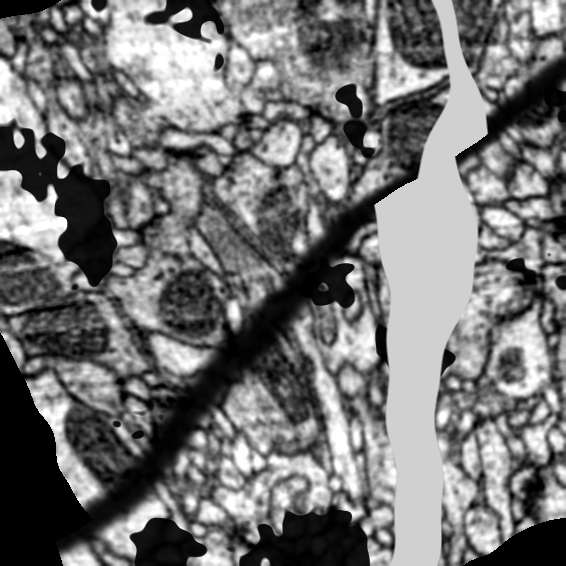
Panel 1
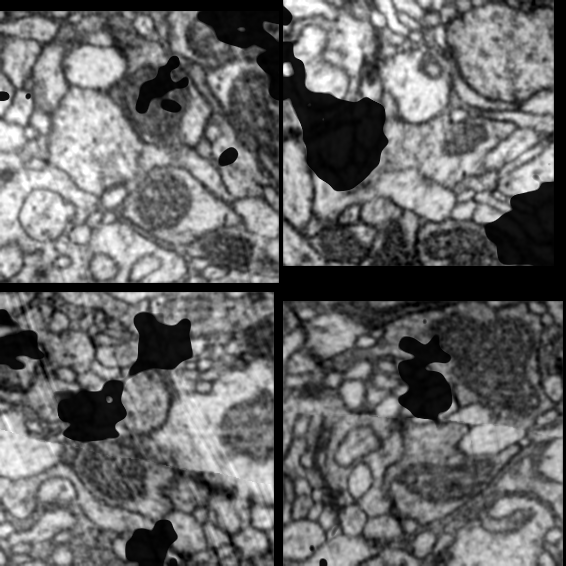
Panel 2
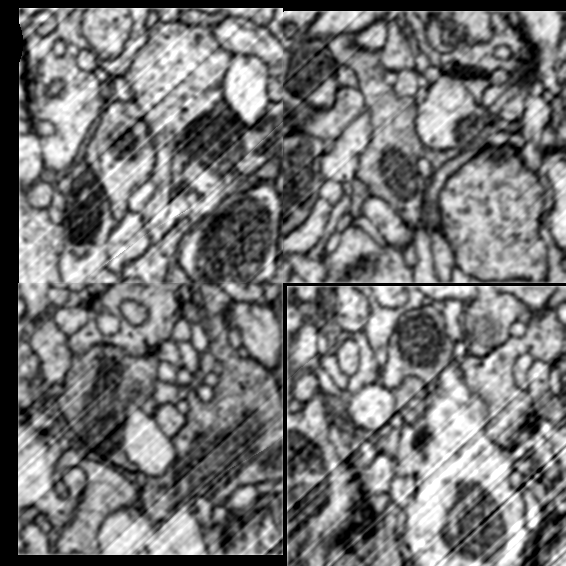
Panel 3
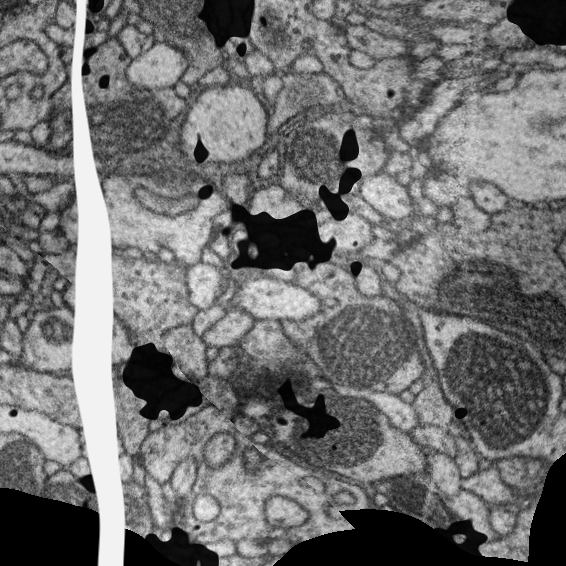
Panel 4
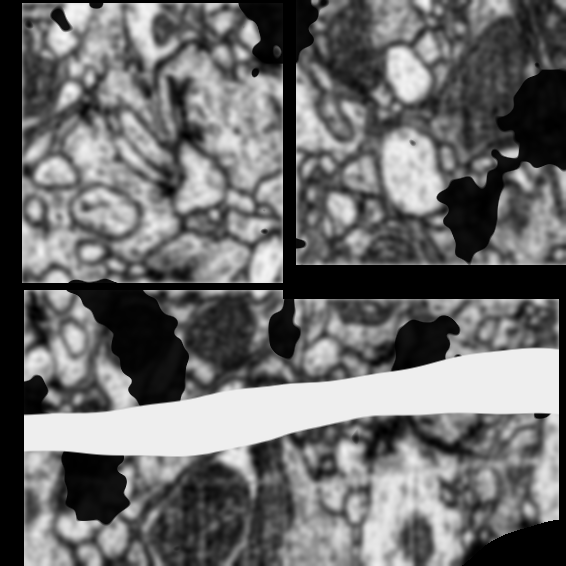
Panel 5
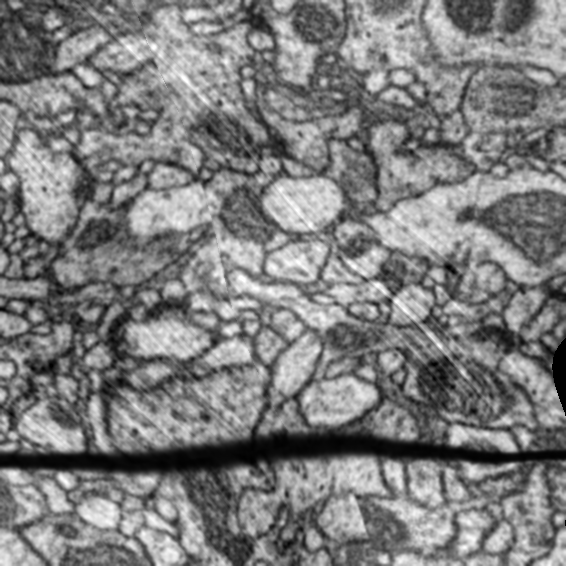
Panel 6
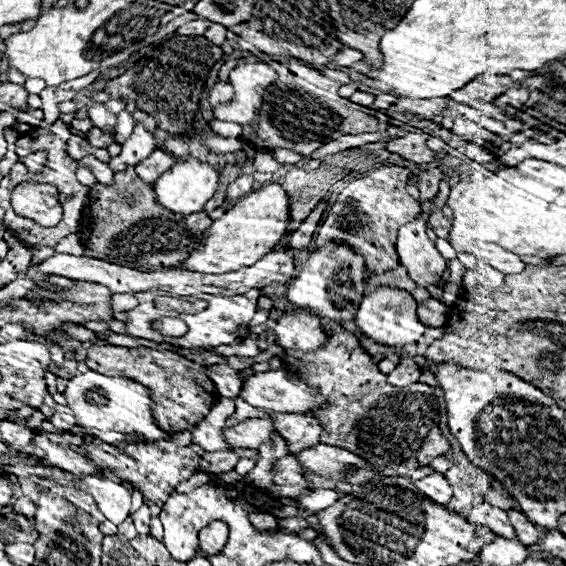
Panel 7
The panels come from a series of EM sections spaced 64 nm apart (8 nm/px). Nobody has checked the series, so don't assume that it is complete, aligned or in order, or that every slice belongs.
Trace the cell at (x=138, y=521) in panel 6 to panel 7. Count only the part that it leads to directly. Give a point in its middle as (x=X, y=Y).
(x=129, y=530)

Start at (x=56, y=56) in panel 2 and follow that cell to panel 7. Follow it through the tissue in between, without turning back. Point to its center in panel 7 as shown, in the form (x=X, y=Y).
(x=250, y=435)

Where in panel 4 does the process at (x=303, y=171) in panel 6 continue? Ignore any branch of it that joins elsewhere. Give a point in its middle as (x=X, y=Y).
(x=301, y=92)

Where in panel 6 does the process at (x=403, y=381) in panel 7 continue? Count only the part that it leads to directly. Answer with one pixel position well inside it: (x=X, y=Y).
(x=390, y=361)

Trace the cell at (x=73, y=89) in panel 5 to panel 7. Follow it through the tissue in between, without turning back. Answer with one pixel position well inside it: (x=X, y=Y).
(x=141, y=522)

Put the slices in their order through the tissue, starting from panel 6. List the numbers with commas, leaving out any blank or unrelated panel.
6, 3, 2, 5, 4, 1, 7

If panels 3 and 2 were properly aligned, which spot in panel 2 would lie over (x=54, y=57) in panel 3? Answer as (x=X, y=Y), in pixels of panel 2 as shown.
(x=73, y=266)

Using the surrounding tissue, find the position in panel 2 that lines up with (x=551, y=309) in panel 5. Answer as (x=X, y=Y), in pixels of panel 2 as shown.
(x=90, y=315)

